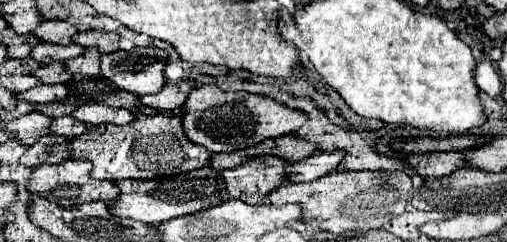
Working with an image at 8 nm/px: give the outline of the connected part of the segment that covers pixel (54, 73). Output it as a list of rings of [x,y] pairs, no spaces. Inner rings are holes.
[[[51,61],[47,65],[41,65],[37,71],[31,73],[41,83],[69,83],[71,75],[65,71],[65,67],[59,61]]]

